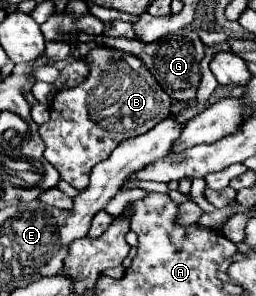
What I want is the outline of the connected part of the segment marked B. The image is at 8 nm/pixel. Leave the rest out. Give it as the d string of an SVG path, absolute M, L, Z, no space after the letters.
M99 45L89 49L83 61L89 67L87 79L75 87L59 89L49 105L51 119L39 127L39 135L45 143L45 157L51 161L51 165L55 165L61 181L67 181L79 191L87 189L93 165L107 159L121 141L143 135L145 131L167 119L167 115L171 113L171 97L159 87L159 83L155 83L155 77L151 77L147 65L137 55L127 55L125 51L119 51L115 47Z

